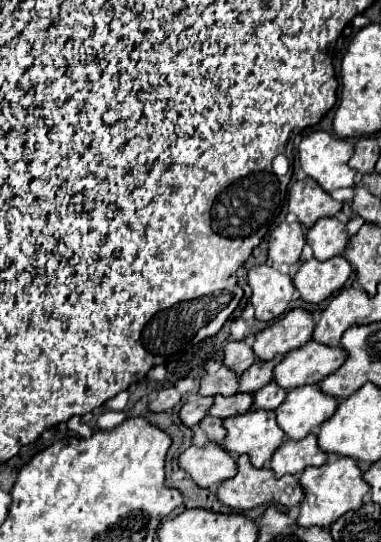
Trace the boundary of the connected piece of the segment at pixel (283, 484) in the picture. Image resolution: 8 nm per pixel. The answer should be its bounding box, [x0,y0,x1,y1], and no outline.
[218,455,304,511]

